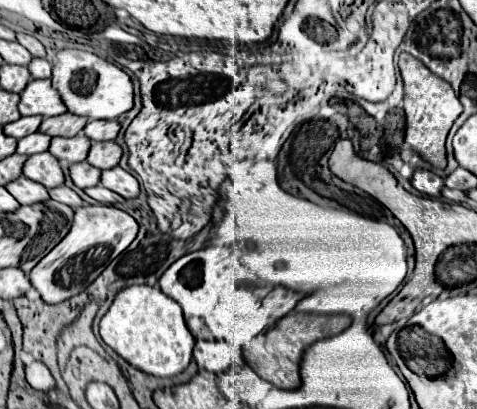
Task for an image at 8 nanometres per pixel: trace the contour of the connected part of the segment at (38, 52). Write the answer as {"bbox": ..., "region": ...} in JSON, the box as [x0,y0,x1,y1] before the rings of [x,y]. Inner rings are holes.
{"bbox":[18,34,46,58],"region":[[[18,34],[18,42],[36,58],[46,58],[46,50],[44,46],[34,38],[34,36],[28,36],[28,34]]]}

